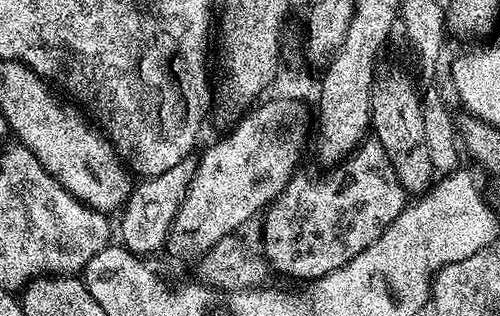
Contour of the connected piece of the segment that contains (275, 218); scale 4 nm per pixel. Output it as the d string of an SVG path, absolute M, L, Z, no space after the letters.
M361 141L353 153L333 165L329 173L297 172L263 214L262 256L275 272L301 277L304 283L330 275L366 251L404 210L404 188L380 141Z

